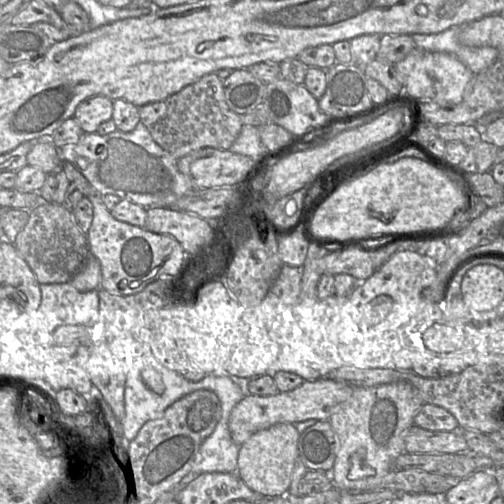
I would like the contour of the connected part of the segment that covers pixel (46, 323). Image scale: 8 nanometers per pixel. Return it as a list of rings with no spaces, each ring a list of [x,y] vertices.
[[[70,282],[41,284],[40,288],[41,304],[31,316],[29,333],[40,329],[53,334],[60,326],[86,326],[99,321],[97,290],[80,292]]]

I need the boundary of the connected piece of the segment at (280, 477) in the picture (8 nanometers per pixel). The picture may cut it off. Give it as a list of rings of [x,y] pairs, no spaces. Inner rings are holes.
[[[278,423],[254,433],[240,446],[237,475],[253,491],[264,497],[287,494],[298,458],[299,433],[290,423]]]

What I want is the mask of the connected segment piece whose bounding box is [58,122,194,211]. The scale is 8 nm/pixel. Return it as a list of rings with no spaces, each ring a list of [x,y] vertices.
[[[142,122],[128,133],[119,130],[107,135],[99,135],[96,132],[83,133],[78,143],[58,148],[58,154],[61,161],[73,164],[101,195],[116,195],[122,200],[142,206],[146,211],[174,207],[179,198],[194,188],[189,178],[179,171],[177,159],[153,140]]]

